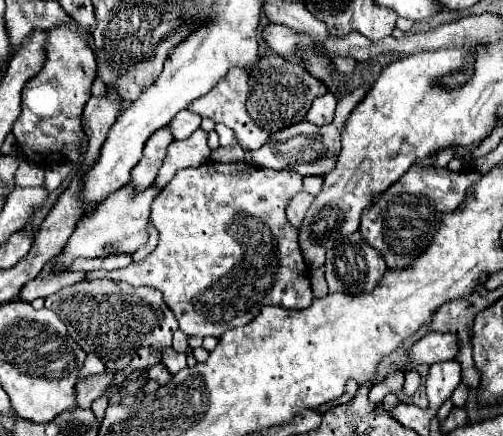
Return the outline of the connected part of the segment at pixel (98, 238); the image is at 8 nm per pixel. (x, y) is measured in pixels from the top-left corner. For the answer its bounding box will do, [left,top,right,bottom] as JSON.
[53,183,159,269]

